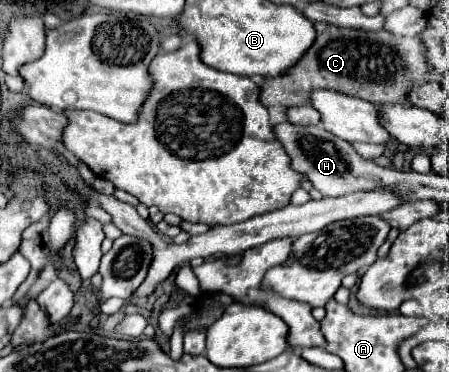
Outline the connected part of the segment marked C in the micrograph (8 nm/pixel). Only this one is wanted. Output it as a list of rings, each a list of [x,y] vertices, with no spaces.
[[[315,23],[315,31],[317,31],[317,37],[311,49],[287,73],[265,79],[261,93],[259,93],[259,101],[265,107],[307,105],[309,93],[313,89],[337,89],[341,93],[347,93],[347,95],[353,95],[353,97],[359,97],[371,103],[405,103],[405,95],[415,85],[415,81],[429,77],[429,65],[425,63],[423,45],[417,37],[399,37],[399,35],[391,35],[389,31],[365,33],[365,31],[355,31],[355,29],[333,27],[329,23]]]

